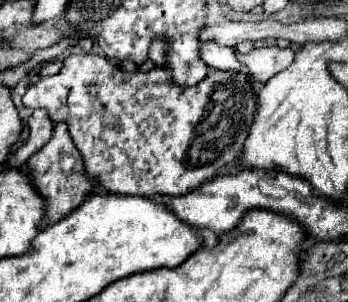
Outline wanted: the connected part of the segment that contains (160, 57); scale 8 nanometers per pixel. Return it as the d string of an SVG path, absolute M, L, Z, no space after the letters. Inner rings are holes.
M156 38L154 46L150 48L150 60L156 66L162 66L164 64L164 56L166 56L166 42L162 42L162 38Z

